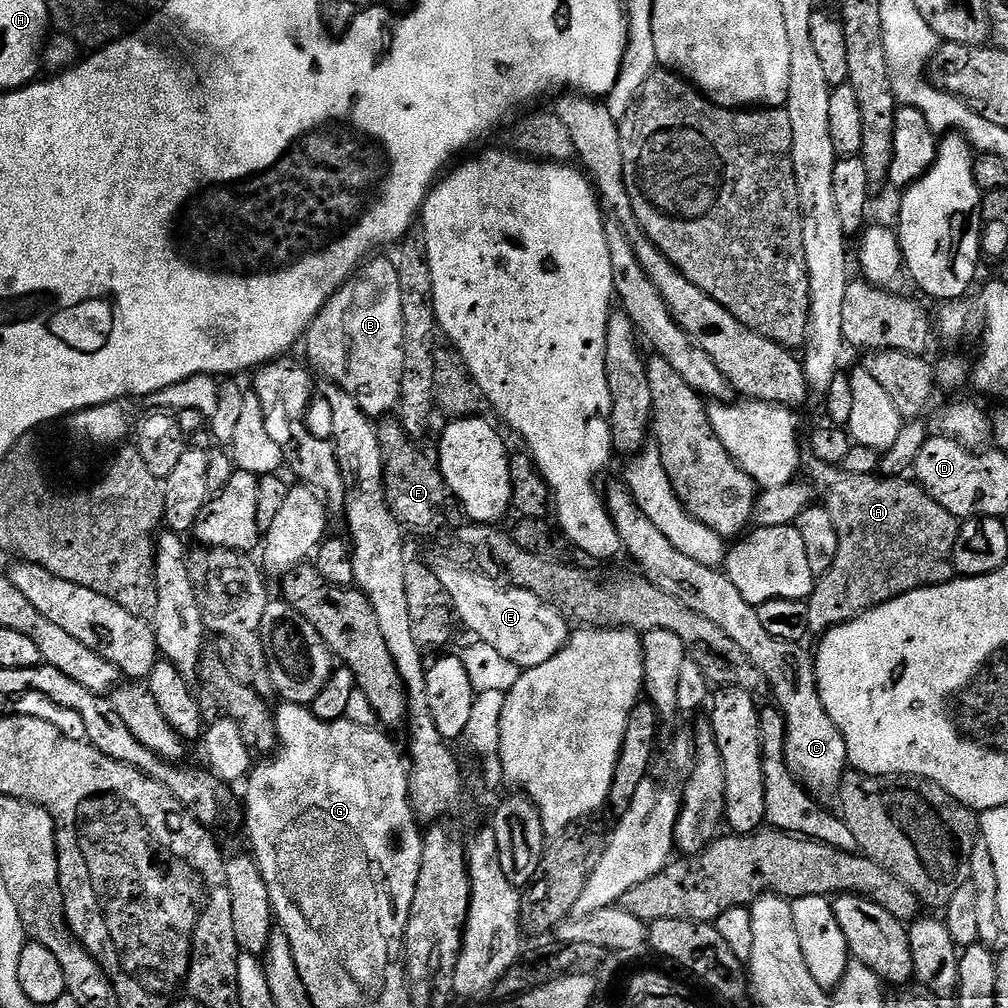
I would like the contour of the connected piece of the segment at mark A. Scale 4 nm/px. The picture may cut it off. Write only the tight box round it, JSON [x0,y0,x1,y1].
[807,462,961,634]

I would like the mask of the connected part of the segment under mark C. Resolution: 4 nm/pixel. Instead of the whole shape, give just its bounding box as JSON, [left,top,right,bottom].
[606,483,849,789]

